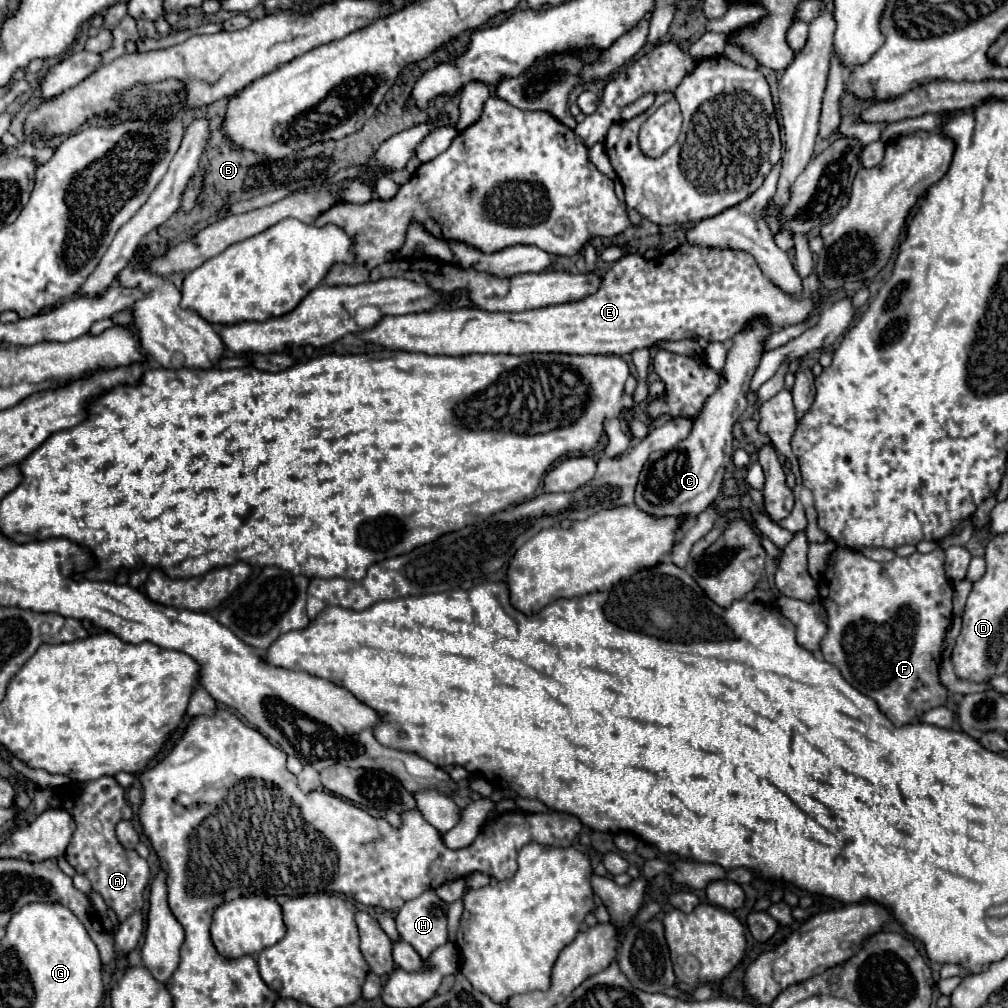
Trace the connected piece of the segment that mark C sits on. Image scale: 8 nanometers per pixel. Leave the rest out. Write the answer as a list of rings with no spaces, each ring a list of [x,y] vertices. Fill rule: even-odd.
[[[758,318],[758,320],[752,320],[742,332],[738,332],[732,338],[734,344],[726,356],[726,366],[724,366],[726,382],[722,382],[718,392],[706,400],[704,408],[700,410],[700,414],[694,420],[694,428],[686,440],[678,442],[672,450],[658,450],[658,452],[650,454],[650,460],[644,466],[640,480],[638,480],[638,486],[636,486],[636,506],[638,508],[642,508],[644,512],[648,512],[652,516],[684,516],[686,522],[690,522],[716,500],[716,496],[720,494],[720,486],[724,482],[724,470],[726,470],[726,466],[732,458],[732,452],[734,452],[732,450],[732,426],[748,406],[746,388],[748,388],[750,378],[758,366],[758,360],[762,356],[762,342],[768,334],[770,334],[770,328],[768,328],[766,320]]]

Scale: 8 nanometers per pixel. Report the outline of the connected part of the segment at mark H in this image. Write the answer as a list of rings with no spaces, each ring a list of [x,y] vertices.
[[[426,890],[418,898],[408,900],[396,914],[400,938],[422,958],[428,958],[434,948],[448,942],[446,908],[434,890]]]

